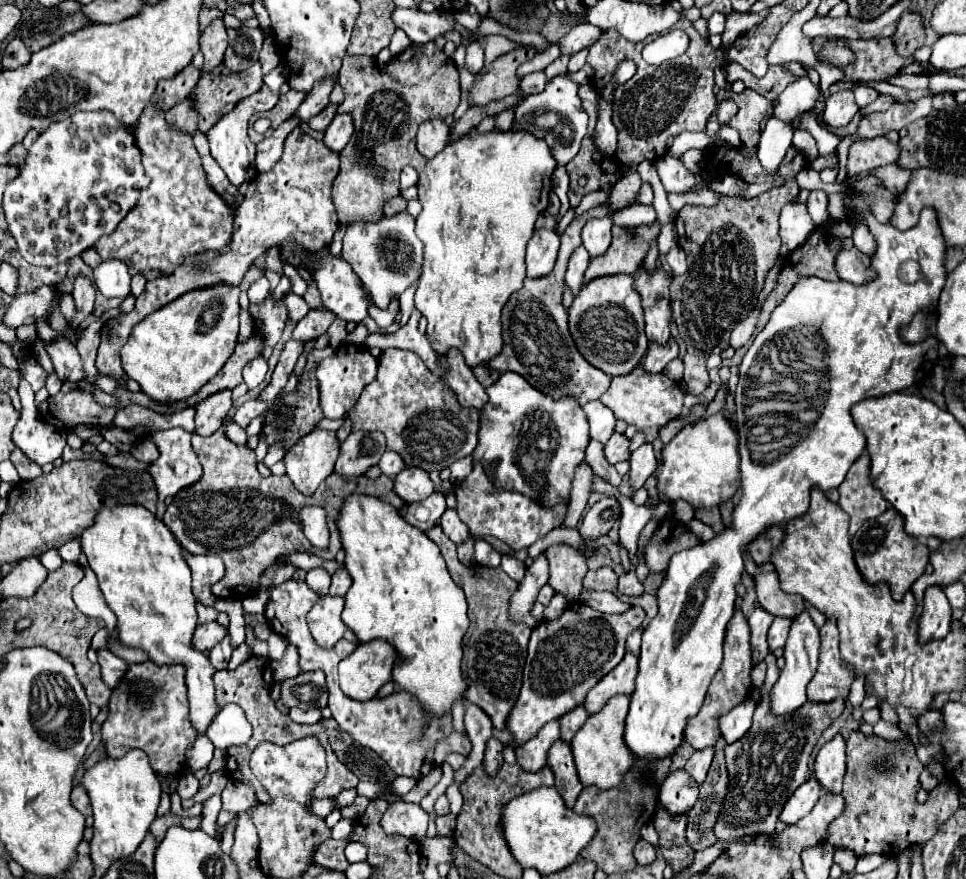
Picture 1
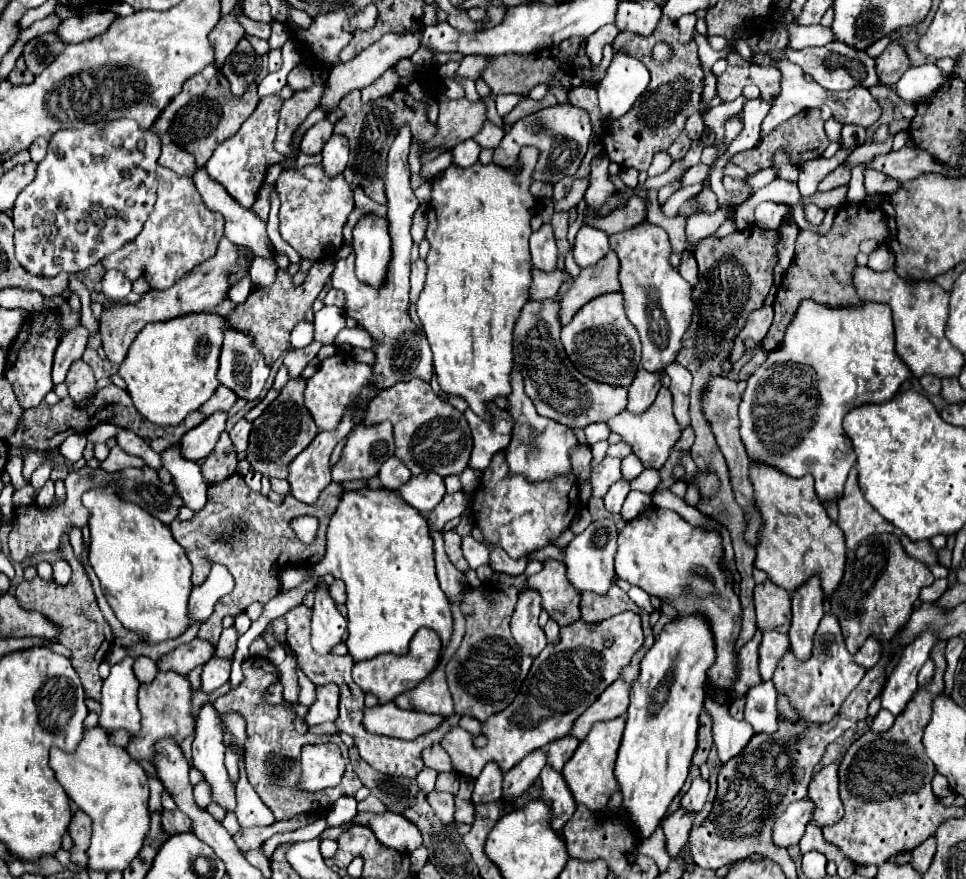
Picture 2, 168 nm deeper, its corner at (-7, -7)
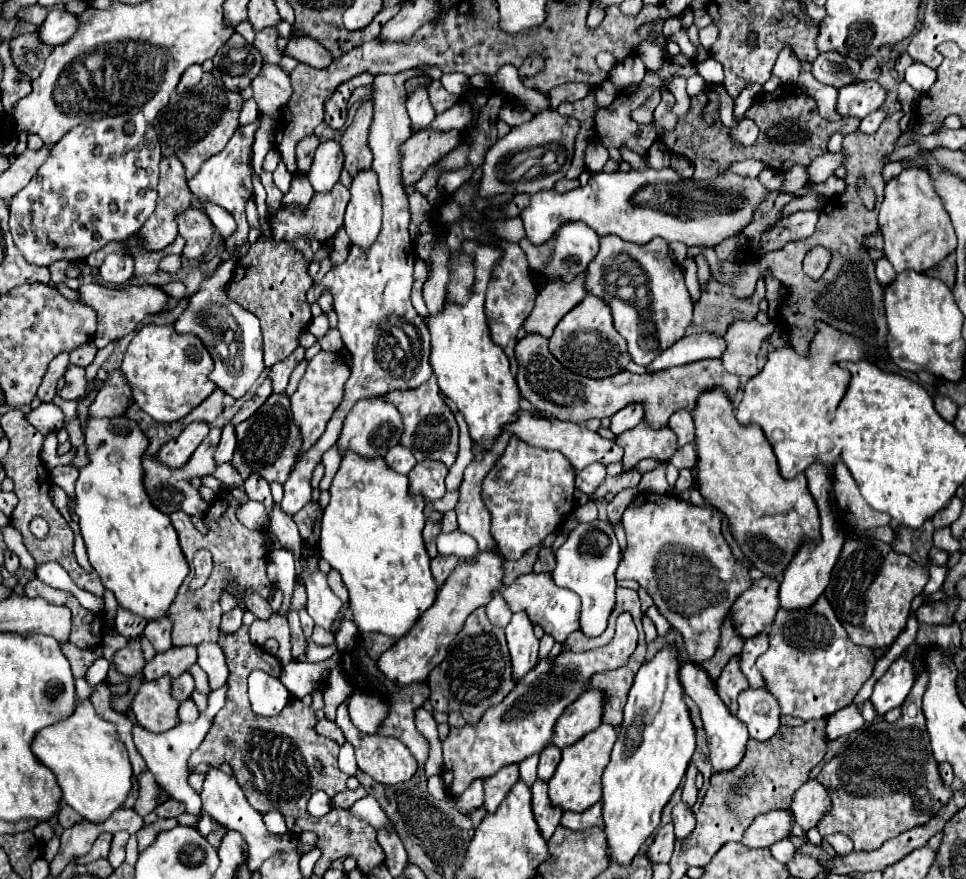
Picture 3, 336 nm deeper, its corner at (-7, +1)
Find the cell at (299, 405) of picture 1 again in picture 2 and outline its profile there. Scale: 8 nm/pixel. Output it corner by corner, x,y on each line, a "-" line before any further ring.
298,376
296,380
290,380
282,388
280,396
262,412
260,418
254,420
254,430
250,434
246,458
250,460
250,466
254,470
262,472
268,478
286,478
288,476
288,464
318,434
316,422
312,422
308,408
304,408
304,388
306,388
306,378

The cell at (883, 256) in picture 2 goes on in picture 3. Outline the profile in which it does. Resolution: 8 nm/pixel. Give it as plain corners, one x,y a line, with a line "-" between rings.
882,258
882,260
876,262
876,276
878,276
878,280
880,280
880,284
882,284
884,288
886,288
888,284
892,284
892,280
896,278
896,272
894,272
892,264
890,264
886,258

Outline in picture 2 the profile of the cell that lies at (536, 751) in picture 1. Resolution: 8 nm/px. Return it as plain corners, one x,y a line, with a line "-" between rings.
542,748
530,752
520,764
516,764
512,770
504,774
504,798
510,800
514,796
520,796
526,788
530,788
538,780
540,770
544,766
546,766
546,752

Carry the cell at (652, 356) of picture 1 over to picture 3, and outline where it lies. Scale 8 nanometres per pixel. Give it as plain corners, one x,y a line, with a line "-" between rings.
630,404
612,416
610,430
614,432
614,436
618,436
630,428
636,428
636,424
640,424
642,420
642,414
644,414
642,404

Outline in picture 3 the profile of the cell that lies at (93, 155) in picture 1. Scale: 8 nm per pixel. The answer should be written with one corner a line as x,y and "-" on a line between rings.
140,112
88,120
72,128
52,148
48,160
36,172
26,188
10,200
10,232
22,256
36,266
48,266
58,260
84,260
108,242
124,242
134,236
156,206
156,184
160,164
160,142
154,128

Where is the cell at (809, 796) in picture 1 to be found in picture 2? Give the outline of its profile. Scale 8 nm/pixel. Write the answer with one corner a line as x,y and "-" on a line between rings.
804,798
790,804
774,824
774,832
772,832
774,844
776,846
798,844
810,820
812,820
812,800

